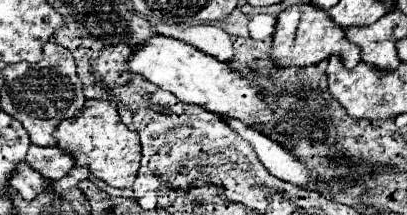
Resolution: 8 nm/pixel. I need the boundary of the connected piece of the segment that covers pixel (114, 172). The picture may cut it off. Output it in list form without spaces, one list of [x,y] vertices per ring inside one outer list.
[[[88,99],[80,113],[72,119],[64,119],[54,137],[58,139],[58,147],[70,151],[76,159],[76,167],[88,167],[92,175],[106,181],[112,187],[126,189],[134,183],[138,167],[140,167],[140,139],[136,131],[130,131],[118,115],[114,101]]]

